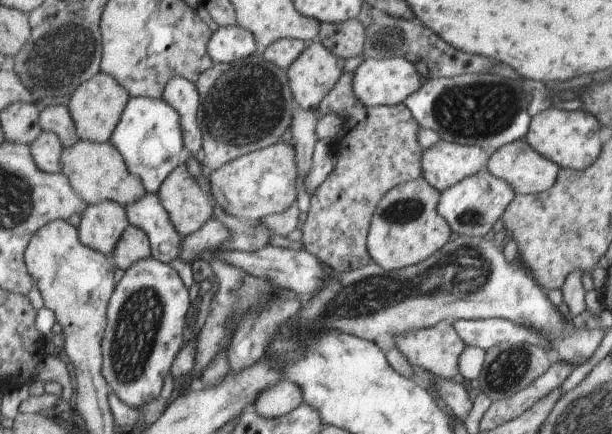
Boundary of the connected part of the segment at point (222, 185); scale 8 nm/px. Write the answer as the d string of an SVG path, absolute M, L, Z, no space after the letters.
M282 139L221 165L207 176L210 199L228 215L240 220L260 221L270 213L283 212L296 199L294 153L290 142Z

